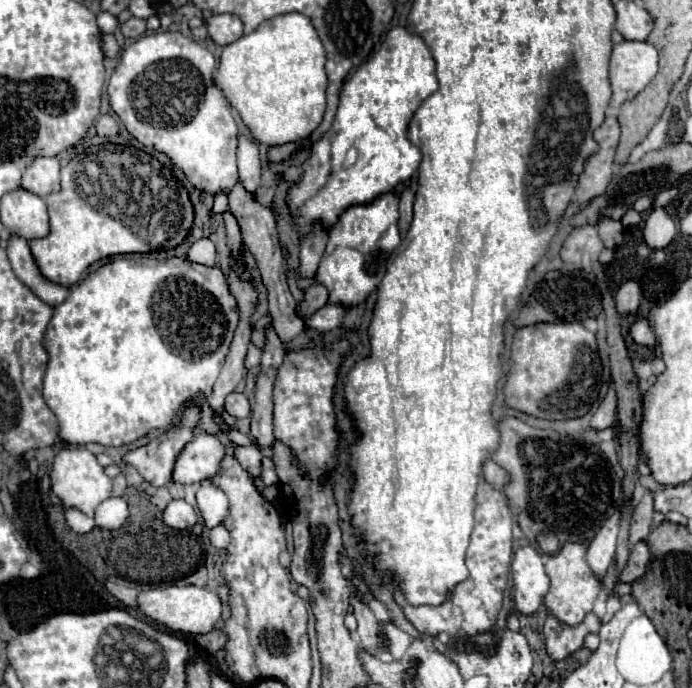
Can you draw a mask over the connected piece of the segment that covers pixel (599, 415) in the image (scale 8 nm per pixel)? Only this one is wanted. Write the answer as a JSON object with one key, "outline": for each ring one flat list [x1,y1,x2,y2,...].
{"outline":[[610,388,608,394,604,396,604,400,600,402,598,410,590,418,590,428,592,430,604,430,604,428,612,426,614,410,616,410,616,394,614,394,614,388]]}

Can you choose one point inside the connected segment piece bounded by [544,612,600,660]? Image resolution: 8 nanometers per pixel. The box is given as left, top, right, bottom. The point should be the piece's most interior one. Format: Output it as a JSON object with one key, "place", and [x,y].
{"place":[561,640]}

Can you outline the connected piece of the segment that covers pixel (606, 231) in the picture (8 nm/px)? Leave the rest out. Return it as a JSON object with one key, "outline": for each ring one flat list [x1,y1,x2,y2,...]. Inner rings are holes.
{"outline":[[602,218,600,224,598,224,598,234,604,242,606,248,616,248,622,244,622,224,616,222,616,220,610,220,610,218]]}

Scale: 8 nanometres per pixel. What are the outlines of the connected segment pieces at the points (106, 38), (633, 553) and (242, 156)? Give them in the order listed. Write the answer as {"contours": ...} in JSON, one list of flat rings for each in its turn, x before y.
{"contours":[[[104,34,102,36,102,52,106,54,106,58,116,58,118,56,120,46,118,46,114,34]],[[638,542,630,548,630,558,620,574,620,582,634,582,636,578,640,578,646,570,646,564,650,560,650,548,646,542]],[[238,138,238,184,254,194,260,184,260,154,252,138]]]}

